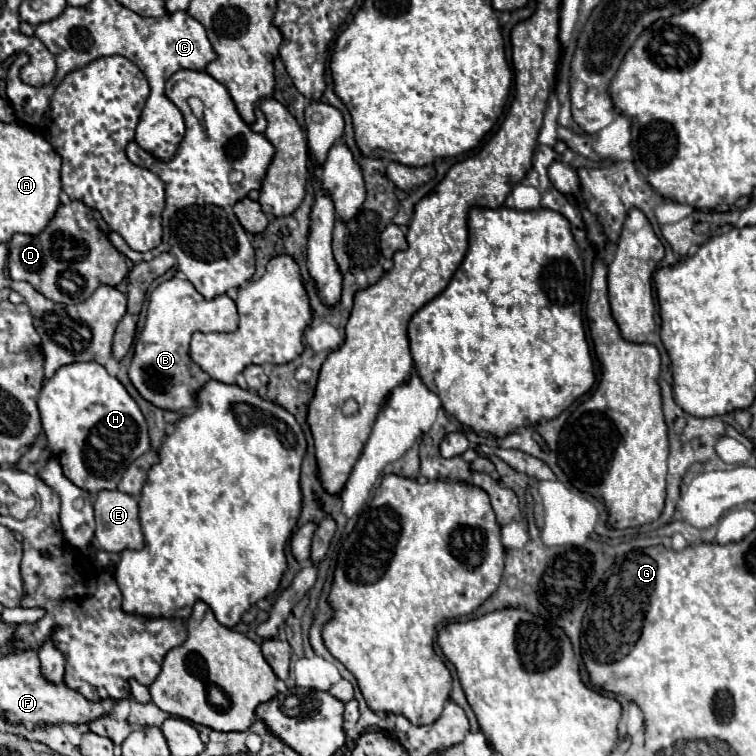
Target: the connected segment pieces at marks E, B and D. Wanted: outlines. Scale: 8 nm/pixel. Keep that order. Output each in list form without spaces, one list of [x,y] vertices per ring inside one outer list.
[[[99,491],[95,499],[95,521],[95,539],[101,549],[109,553],[143,549],[139,503],[133,495],[121,491]]]
[[[173,277],[171,281],[163,281],[161,285],[157,285],[157,289],[149,295],[149,309],[147,309],[147,321],[145,327],[141,331],[141,341],[135,343],[135,355],[131,359],[129,365],[129,379],[135,385],[135,389],[139,391],[139,395],[149,401],[151,405],[165,409],[165,411],[183,411],[189,407],[197,407],[197,393],[201,391],[201,387],[211,381],[211,377],[191,359],[189,355],[189,341],[193,337],[193,333],[201,331],[201,333],[231,333],[237,329],[237,309],[235,303],[227,297],[221,295],[217,299],[203,299],[203,295],[189,283],[183,279]]]
[[[71,201],[69,205],[61,205],[47,225],[45,231],[39,235],[13,235],[9,241],[9,277],[13,281],[27,281],[33,285],[35,291],[45,295],[47,299],[61,303],[61,305],[77,305],[89,299],[101,285],[117,287],[123,279],[129,275],[129,267],[125,263],[125,257],[109,243],[107,235],[97,227],[93,221],[93,213],[89,207],[85,207],[81,201]]]

